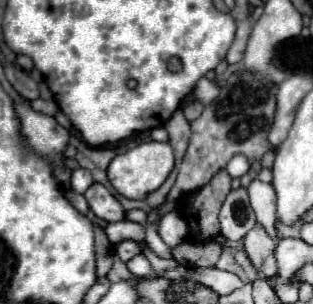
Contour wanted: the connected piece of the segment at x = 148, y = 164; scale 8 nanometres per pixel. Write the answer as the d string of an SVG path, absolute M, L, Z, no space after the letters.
M146 141L136 147L132 147L126 153L118 153L110 165L108 165L108 181L120 193L128 199L146 199L152 191L156 191L168 177L168 173L174 167L174 153L170 143L158 143L158 141Z

